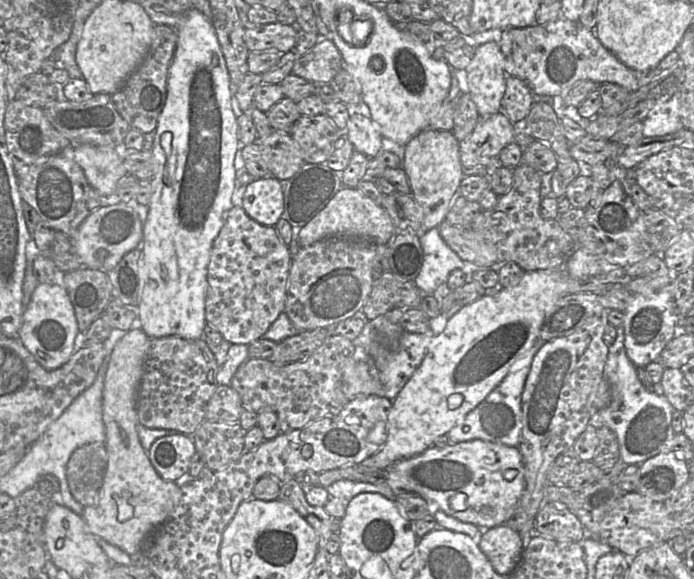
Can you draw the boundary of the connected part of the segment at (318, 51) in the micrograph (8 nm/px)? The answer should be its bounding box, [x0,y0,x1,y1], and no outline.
[292,37,342,83]

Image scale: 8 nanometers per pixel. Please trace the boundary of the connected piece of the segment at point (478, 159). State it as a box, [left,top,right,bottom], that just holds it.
[459,110,516,170]

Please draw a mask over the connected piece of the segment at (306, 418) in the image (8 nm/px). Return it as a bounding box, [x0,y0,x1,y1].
[230,336,355,433]

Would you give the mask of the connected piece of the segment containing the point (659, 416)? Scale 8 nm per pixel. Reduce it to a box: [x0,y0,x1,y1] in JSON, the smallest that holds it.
[600,326,675,465]

